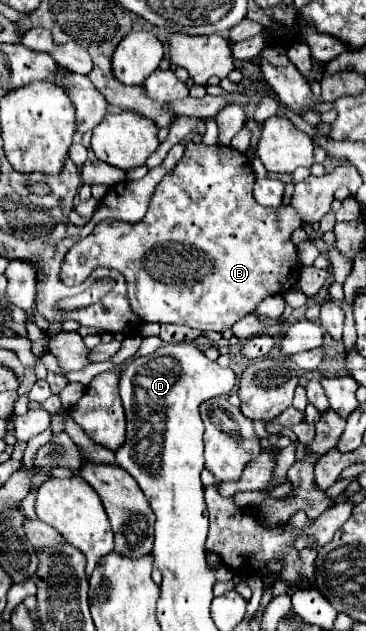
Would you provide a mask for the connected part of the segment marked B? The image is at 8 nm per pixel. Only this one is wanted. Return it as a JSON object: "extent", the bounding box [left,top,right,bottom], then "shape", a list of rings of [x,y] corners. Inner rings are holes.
{"extent":[61,144,301,332],"shape":[[[185,144],[181,162],[157,186],[145,218],[137,224],[121,220],[103,220],[93,234],[77,240],[65,254],[61,280],[67,286],[81,284],[93,268],[119,270],[127,280],[131,310],[145,322],[183,324],[195,330],[223,332],[269,294],[287,292],[299,278],[301,264],[291,242],[291,232],[301,226],[297,212],[289,206],[265,208],[253,198],[255,174],[247,156],[229,146]]]}

